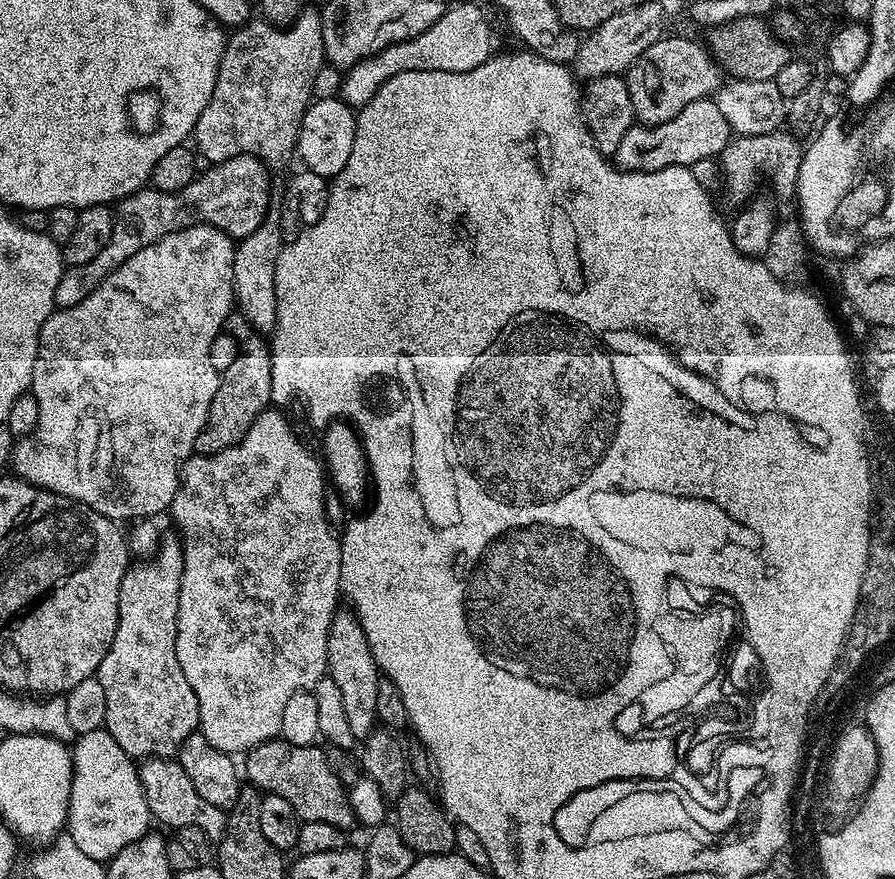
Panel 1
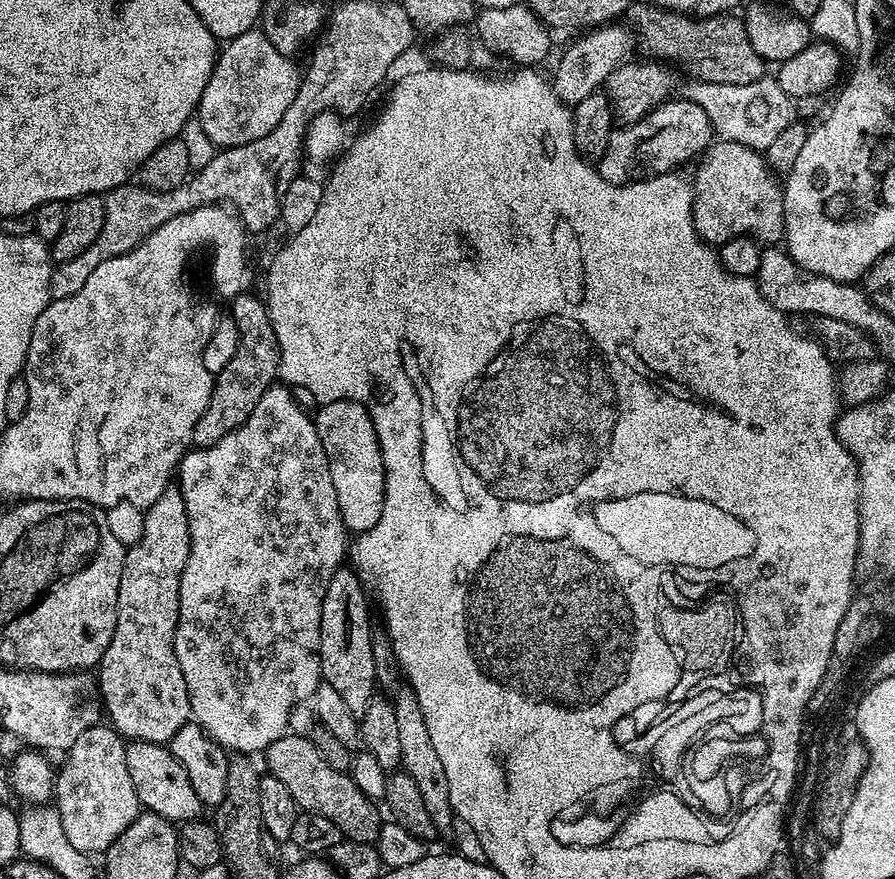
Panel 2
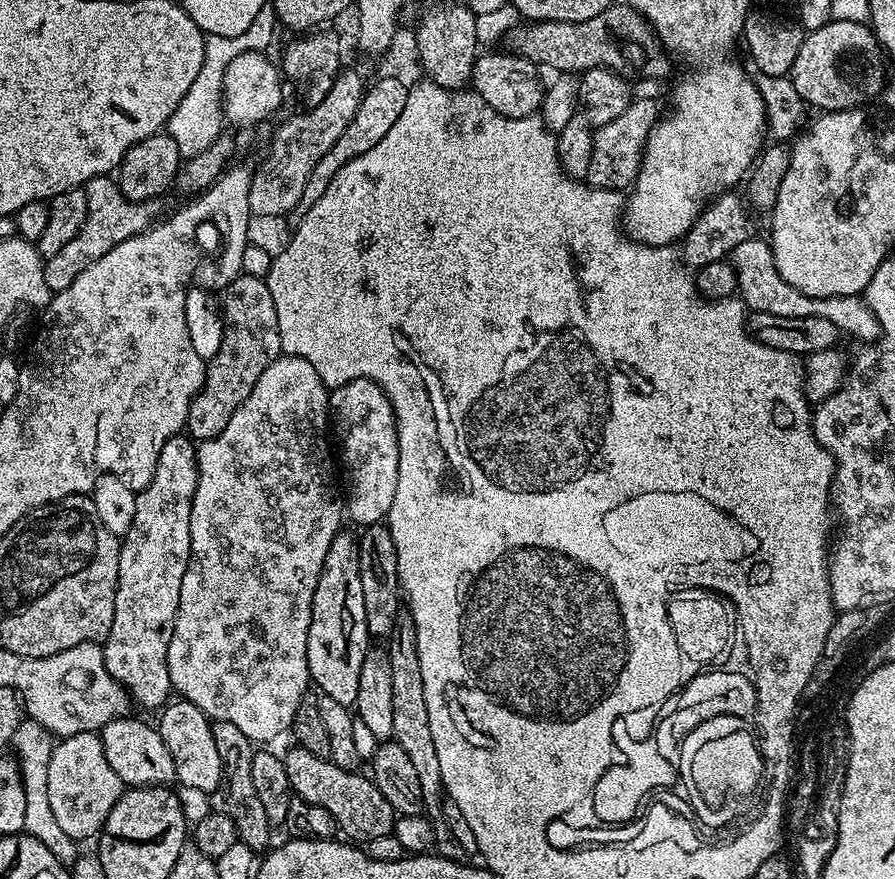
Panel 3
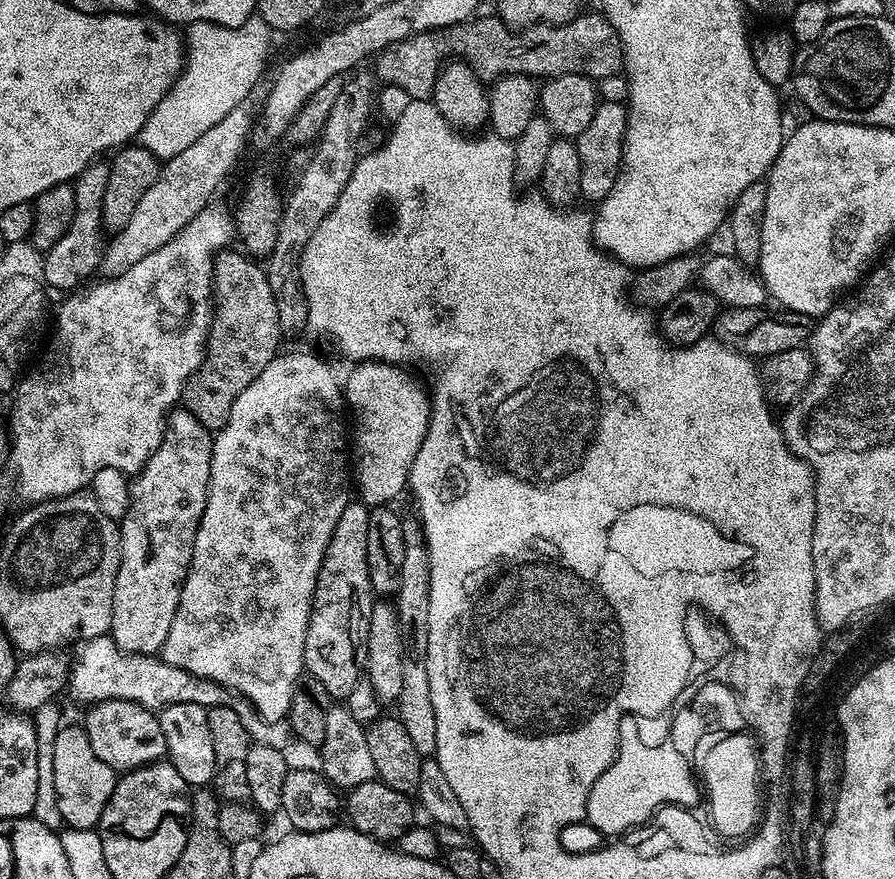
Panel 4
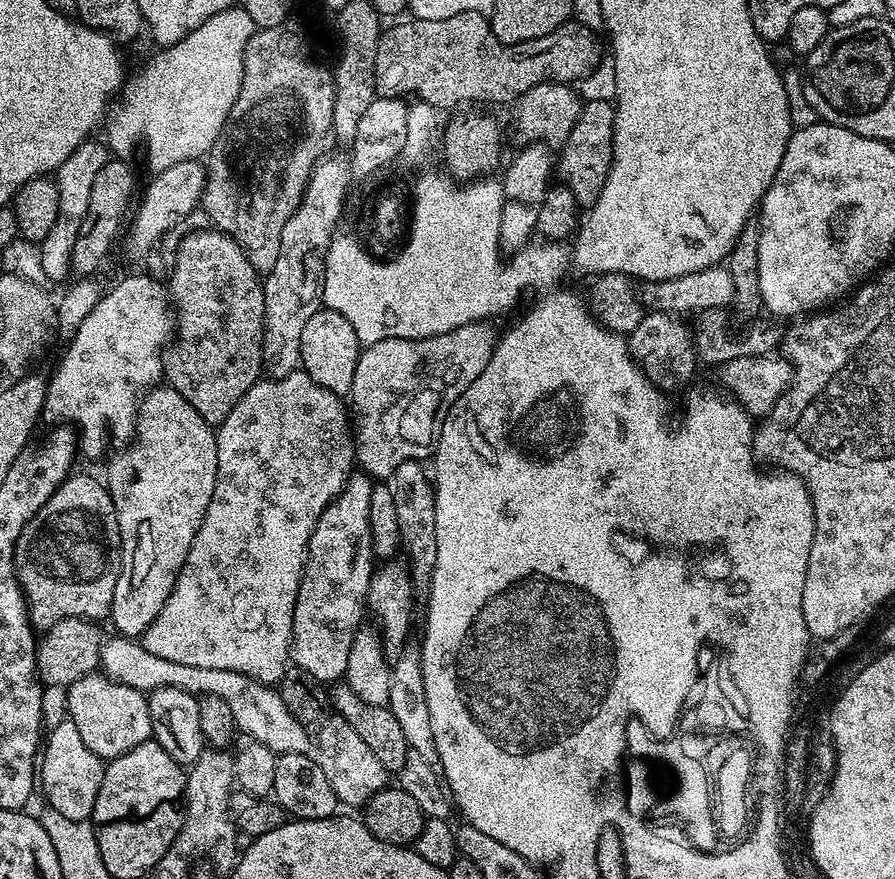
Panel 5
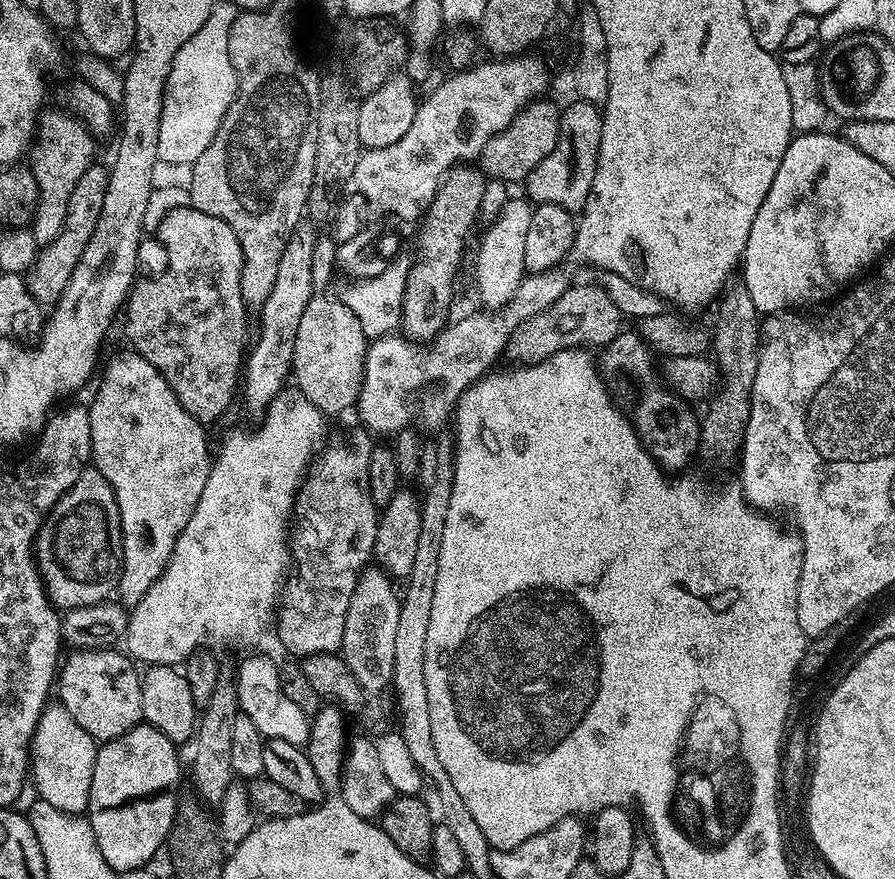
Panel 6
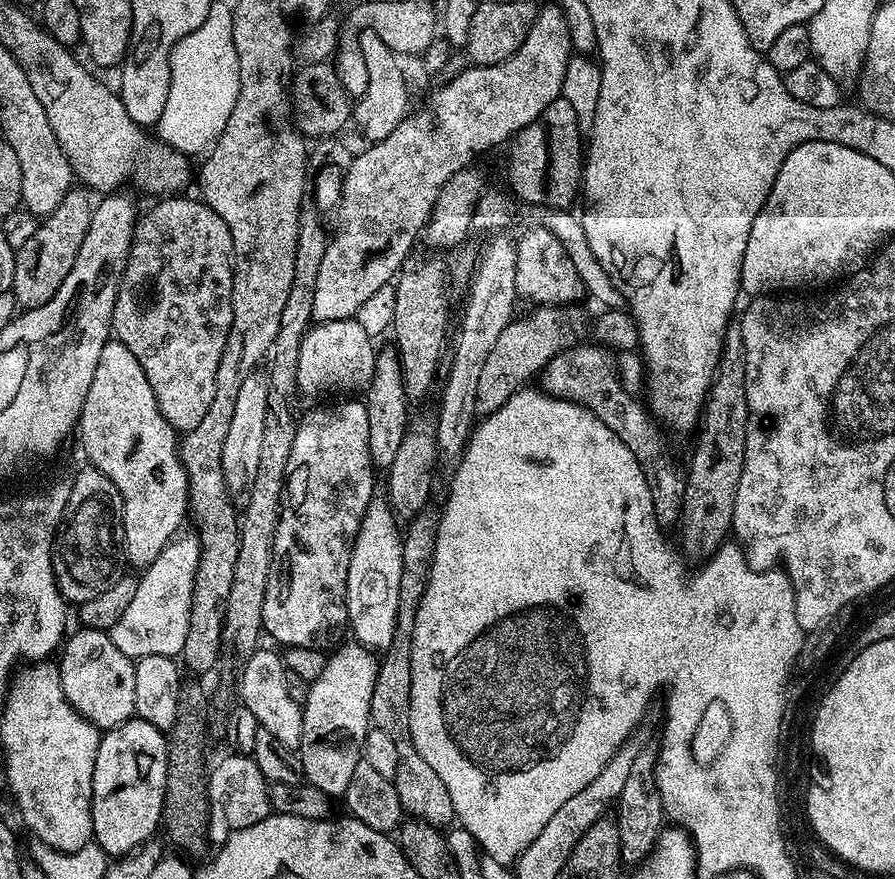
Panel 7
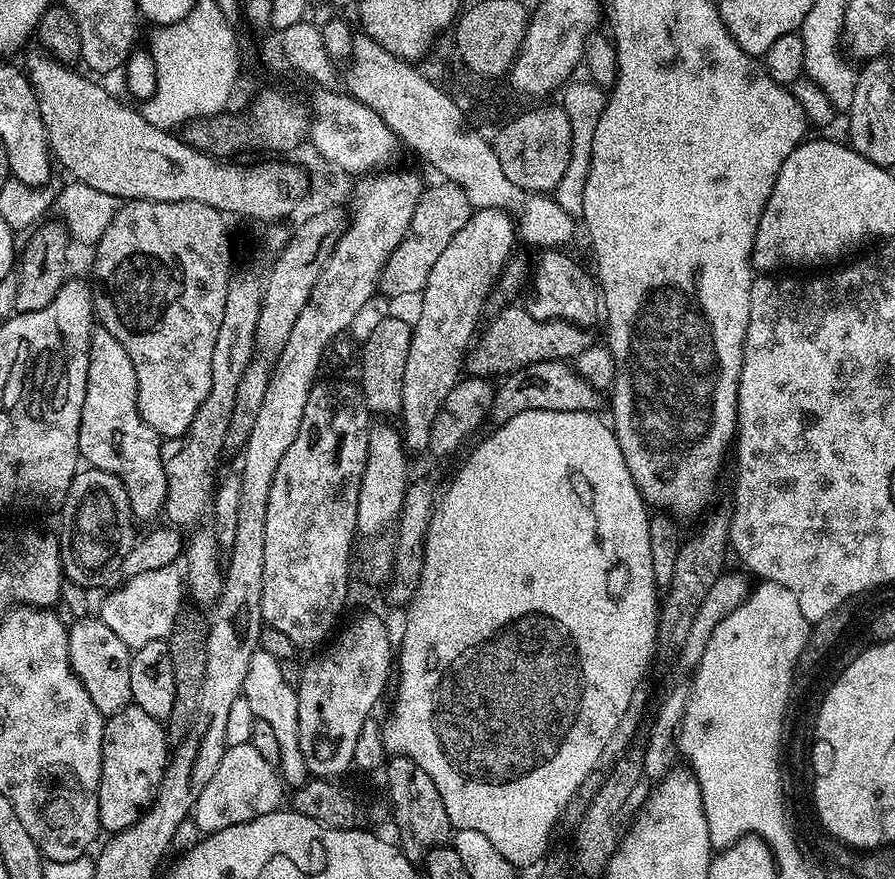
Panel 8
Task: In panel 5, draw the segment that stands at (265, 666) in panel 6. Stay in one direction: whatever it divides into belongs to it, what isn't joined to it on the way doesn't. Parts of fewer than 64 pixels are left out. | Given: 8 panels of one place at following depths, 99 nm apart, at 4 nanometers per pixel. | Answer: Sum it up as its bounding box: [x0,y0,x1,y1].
[100,634,314,754]

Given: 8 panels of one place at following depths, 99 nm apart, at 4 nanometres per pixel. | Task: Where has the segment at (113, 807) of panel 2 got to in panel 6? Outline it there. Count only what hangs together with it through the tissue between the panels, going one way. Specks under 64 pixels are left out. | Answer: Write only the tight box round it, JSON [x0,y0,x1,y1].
[30,702,97,814]

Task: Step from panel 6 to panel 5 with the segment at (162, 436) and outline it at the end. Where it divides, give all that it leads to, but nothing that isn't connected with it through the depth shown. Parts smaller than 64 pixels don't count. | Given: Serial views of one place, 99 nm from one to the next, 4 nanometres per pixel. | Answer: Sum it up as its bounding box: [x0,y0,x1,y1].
[106,386,218,638]

